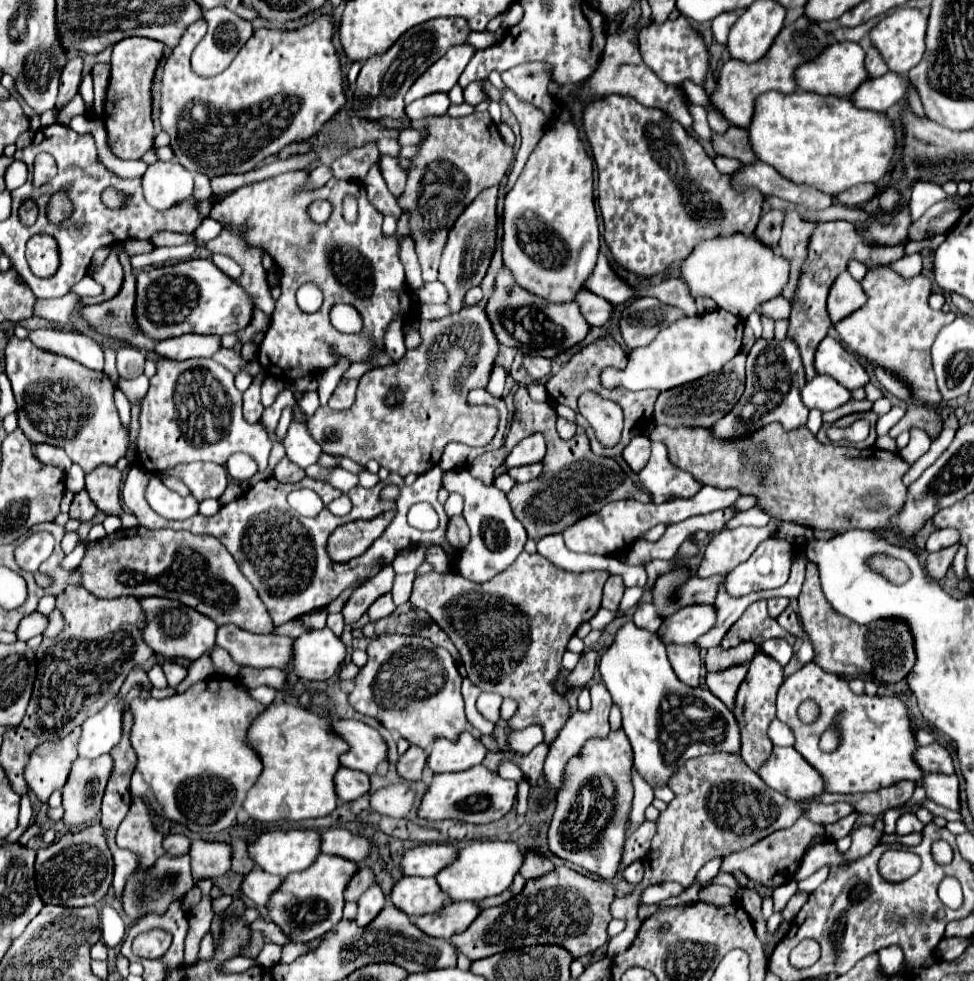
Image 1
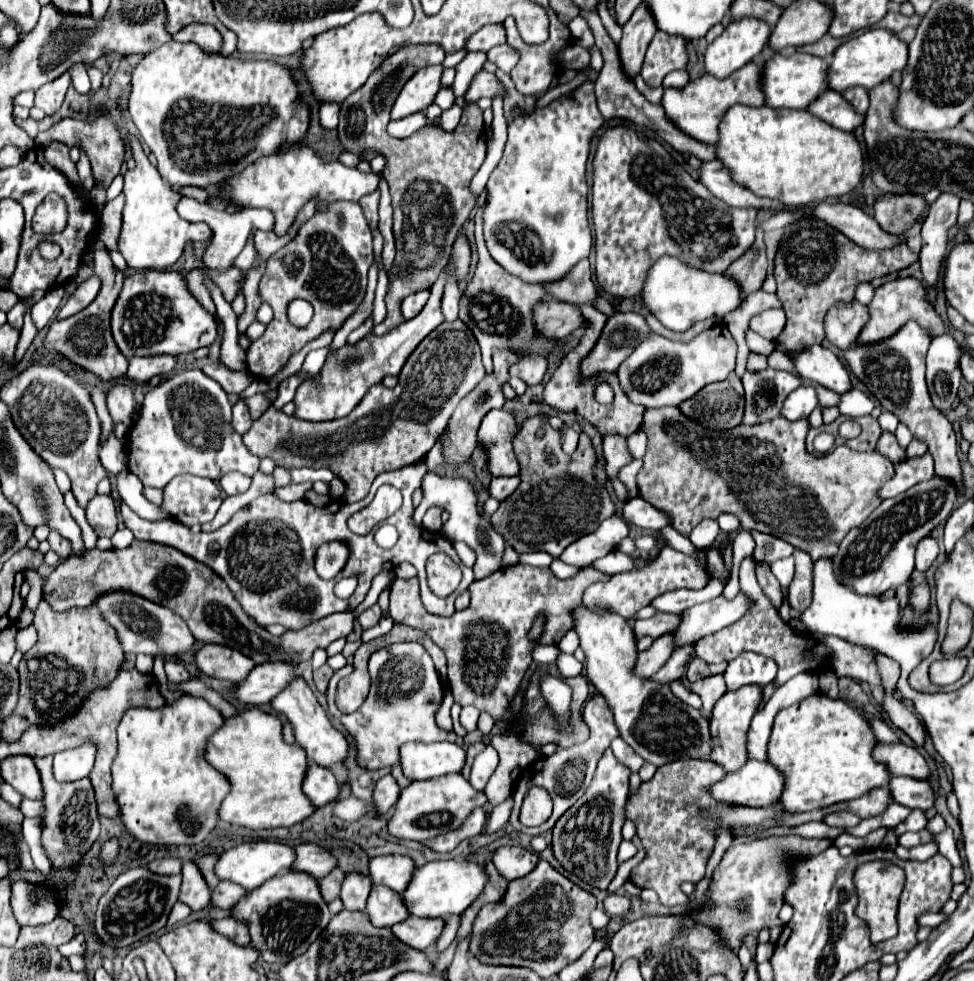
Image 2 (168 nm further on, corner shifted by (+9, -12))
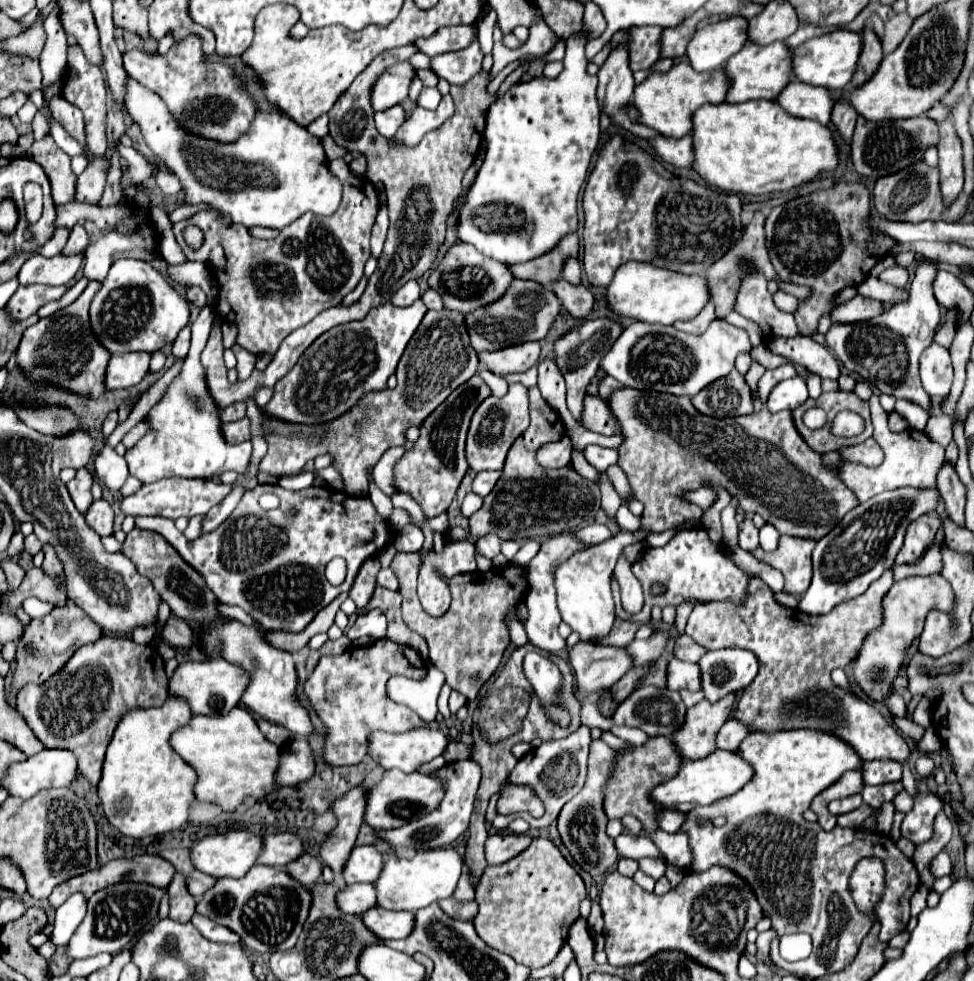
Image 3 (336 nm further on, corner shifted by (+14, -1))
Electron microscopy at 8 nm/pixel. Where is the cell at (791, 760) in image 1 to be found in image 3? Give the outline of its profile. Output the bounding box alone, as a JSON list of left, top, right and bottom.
[651,749,753,813]

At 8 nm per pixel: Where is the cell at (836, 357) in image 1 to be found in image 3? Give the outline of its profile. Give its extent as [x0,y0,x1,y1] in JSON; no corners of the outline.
[767,335,839,379]

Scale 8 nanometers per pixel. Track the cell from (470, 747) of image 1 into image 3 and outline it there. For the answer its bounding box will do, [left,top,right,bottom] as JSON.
[367,727,447,773]

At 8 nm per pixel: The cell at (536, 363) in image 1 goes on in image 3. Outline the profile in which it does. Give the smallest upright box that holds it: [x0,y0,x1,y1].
[477,343,539,377]

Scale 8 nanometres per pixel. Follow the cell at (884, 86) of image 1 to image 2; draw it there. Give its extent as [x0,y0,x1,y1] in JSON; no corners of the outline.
[808,90,864,132]

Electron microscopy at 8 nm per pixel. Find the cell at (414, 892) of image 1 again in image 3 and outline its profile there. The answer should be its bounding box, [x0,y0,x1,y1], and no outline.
[337,883,377,915]

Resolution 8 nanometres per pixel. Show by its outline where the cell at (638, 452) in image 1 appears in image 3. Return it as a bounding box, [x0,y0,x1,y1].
[581,395,619,435]

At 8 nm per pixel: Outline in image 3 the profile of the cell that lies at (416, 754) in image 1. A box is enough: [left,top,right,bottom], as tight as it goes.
[319,789,365,875]

